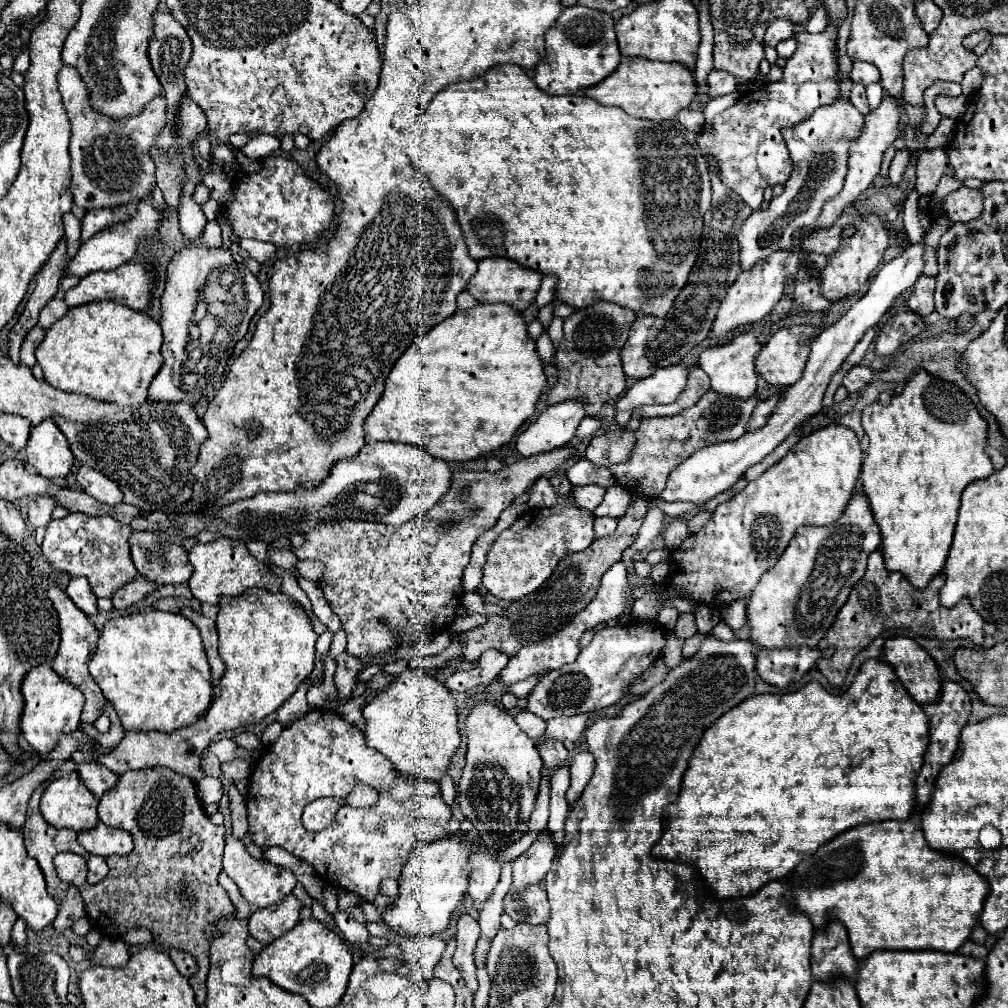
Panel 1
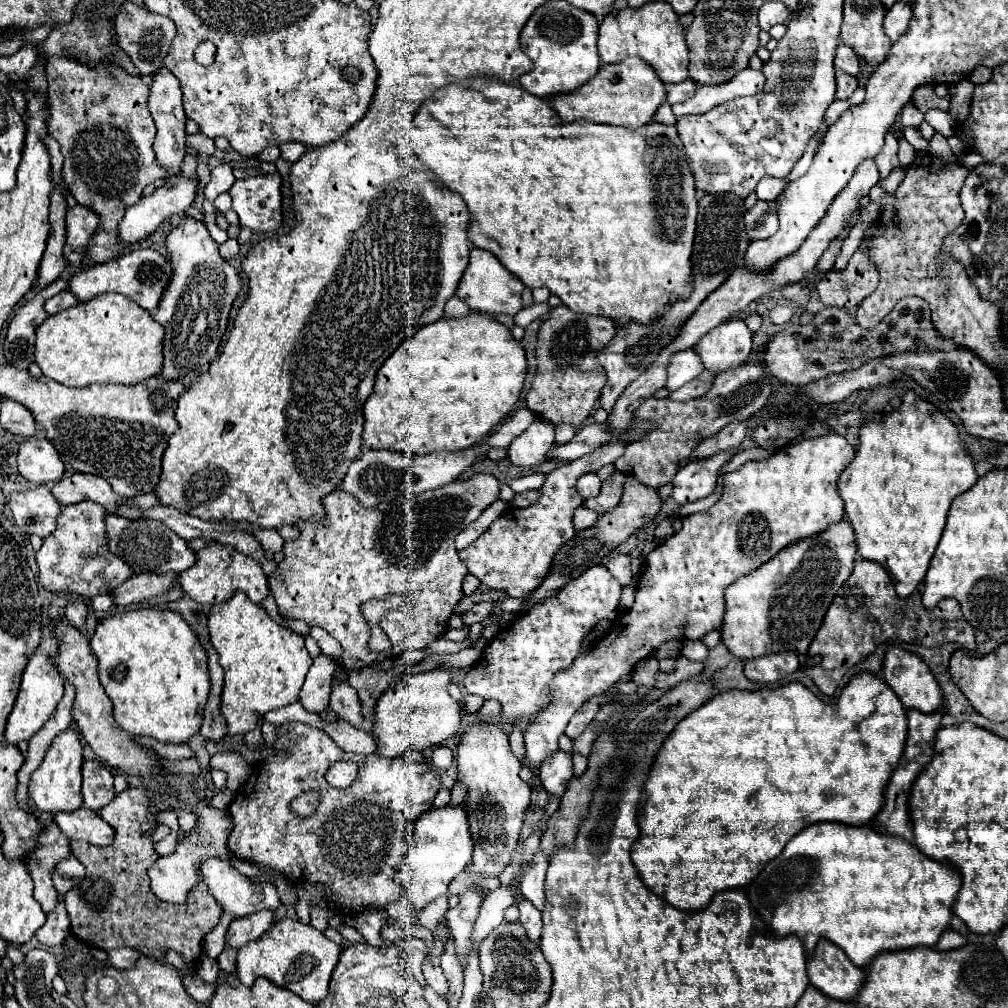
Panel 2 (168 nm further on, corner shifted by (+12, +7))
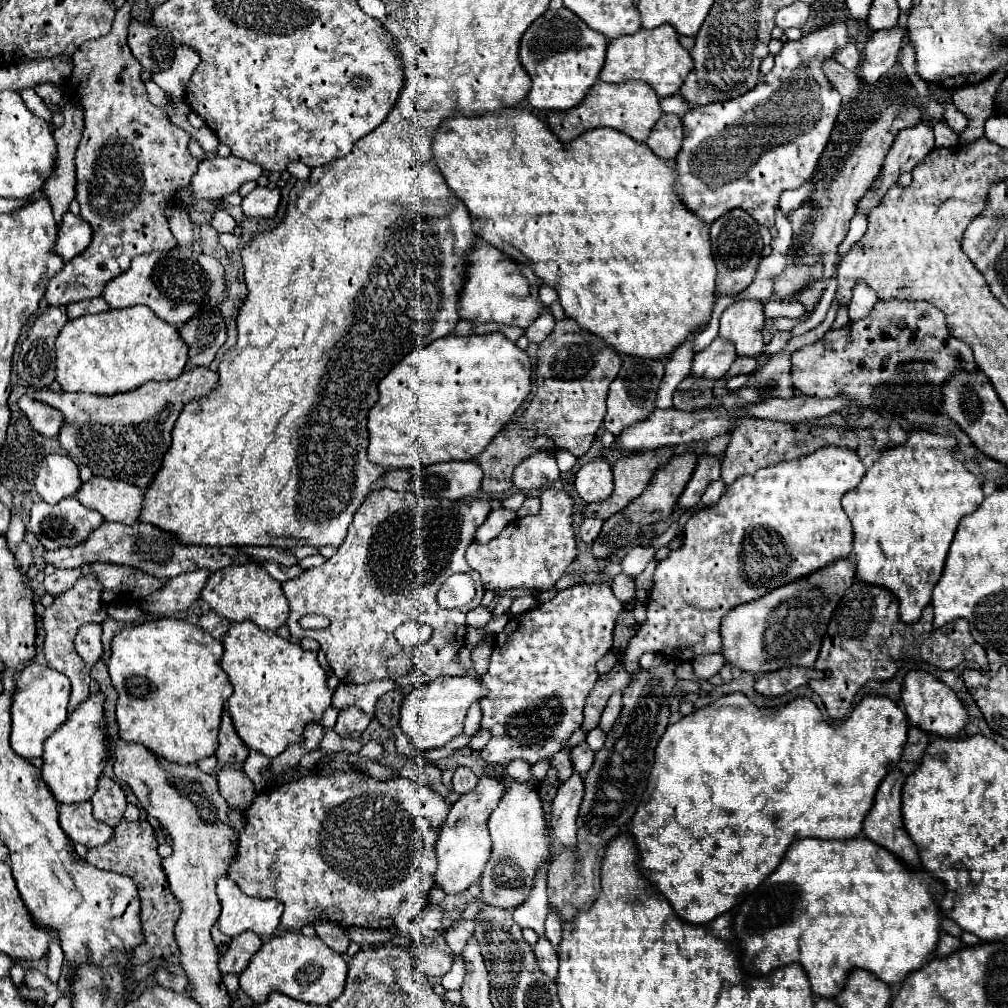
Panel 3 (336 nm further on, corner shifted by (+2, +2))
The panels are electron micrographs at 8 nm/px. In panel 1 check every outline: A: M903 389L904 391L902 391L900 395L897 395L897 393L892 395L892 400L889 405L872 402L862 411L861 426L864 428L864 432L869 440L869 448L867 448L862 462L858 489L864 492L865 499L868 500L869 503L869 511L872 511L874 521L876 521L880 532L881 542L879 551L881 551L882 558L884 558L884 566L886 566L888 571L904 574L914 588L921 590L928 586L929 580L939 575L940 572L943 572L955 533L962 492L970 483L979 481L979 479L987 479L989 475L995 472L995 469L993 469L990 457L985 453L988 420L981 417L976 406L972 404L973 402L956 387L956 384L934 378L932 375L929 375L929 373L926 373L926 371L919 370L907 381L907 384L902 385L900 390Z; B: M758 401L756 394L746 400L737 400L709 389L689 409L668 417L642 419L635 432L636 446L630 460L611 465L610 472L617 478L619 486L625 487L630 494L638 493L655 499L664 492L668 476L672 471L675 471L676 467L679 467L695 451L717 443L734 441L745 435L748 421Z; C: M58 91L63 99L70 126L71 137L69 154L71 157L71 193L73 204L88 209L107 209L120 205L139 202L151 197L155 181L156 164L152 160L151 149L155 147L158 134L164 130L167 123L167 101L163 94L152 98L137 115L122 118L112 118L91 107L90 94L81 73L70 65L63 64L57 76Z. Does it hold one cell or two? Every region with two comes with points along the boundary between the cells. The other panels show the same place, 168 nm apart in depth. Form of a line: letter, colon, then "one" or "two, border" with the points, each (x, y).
A: one
B: one
C: one

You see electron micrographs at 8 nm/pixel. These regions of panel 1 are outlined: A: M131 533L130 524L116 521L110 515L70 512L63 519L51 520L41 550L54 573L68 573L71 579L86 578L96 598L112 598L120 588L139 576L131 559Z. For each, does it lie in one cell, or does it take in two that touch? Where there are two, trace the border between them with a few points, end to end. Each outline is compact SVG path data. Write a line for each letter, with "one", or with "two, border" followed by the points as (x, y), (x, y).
A: one

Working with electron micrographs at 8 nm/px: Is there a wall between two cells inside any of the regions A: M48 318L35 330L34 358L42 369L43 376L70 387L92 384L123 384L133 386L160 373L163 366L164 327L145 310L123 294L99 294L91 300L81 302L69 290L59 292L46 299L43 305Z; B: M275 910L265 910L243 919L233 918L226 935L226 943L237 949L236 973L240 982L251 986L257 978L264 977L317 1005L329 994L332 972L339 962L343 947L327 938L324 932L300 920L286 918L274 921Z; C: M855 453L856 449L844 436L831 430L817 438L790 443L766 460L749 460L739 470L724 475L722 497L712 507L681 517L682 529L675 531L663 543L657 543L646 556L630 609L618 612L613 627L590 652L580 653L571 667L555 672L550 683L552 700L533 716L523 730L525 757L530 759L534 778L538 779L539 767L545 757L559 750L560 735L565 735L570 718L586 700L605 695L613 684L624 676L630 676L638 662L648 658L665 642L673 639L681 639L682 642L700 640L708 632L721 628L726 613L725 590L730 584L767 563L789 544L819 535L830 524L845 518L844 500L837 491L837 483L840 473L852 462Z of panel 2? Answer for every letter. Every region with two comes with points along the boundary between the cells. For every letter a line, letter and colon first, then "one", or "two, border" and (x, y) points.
A: two, border (80, 301), (66, 309), (48, 315)
B: two, border (274, 921), (260, 937), (248, 941), (237, 949)
C: one

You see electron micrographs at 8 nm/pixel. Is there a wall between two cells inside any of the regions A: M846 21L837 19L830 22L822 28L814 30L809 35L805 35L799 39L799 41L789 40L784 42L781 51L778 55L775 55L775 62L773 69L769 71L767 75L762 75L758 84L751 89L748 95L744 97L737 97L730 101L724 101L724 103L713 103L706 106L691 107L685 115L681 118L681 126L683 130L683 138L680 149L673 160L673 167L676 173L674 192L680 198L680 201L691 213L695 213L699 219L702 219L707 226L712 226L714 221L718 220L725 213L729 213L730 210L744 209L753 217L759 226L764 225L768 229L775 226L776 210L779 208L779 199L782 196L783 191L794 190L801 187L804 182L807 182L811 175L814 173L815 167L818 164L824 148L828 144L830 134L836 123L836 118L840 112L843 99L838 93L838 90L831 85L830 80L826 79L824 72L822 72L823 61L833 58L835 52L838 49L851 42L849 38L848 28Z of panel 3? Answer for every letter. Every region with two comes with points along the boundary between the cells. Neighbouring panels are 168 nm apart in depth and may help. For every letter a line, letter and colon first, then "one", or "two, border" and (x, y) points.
A: one

